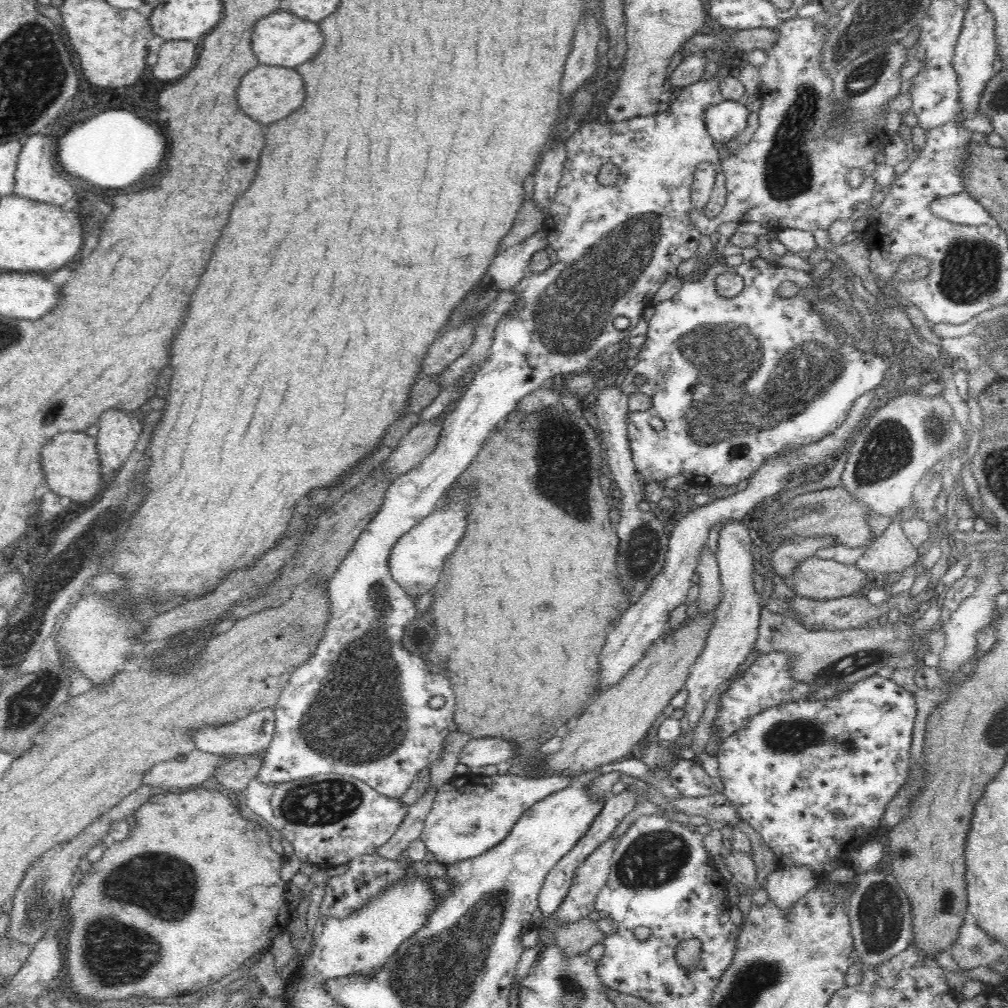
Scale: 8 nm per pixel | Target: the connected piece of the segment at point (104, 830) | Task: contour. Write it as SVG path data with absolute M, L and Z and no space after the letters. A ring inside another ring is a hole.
M142 785L138 790L125 796L116 806L112 807L100 818L96 819L84 832L64 844L58 844L52 851L43 856L28 870L12 899L13 910L9 915L10 926L6 932L7 938L15 944L35 945L44 938L44 934L52 933L59 926L65 924L65 905L71 879L80 865L81 858L86 858L90 849L99 842L103 847L110 847L113 838L108 834L110 823L125 820L126 816L135 816L136 809L142 806L150 797L150 790L154 786Z

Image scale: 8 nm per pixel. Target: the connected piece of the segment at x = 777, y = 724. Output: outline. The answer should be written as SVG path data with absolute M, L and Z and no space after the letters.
M874 673L872 676L852 683L845 691L831 699L800 699L768 707L757 715L751 716L742 728L732 733L719 746L716 758L719 762L719 777L724 785L723 793L732 802L741 818L760 834L766 846L774 852L777 869L806 867L816 872L816 877L822 879L827 878L830 872L837 868L852 868L852 850L862 846L865 842L872 841L879 834L886 806L895 797L899 788L907 782L916 712L916 701L912 693L905 691L891 678L881 677Z

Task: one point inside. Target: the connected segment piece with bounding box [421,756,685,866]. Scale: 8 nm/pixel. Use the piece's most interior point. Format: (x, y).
(471, 813)

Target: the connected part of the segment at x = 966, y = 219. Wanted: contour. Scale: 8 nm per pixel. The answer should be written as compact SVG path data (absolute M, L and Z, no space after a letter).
M966 191L934 199L929 210L937 217L956 224L988 225L997 230L997 220Z

